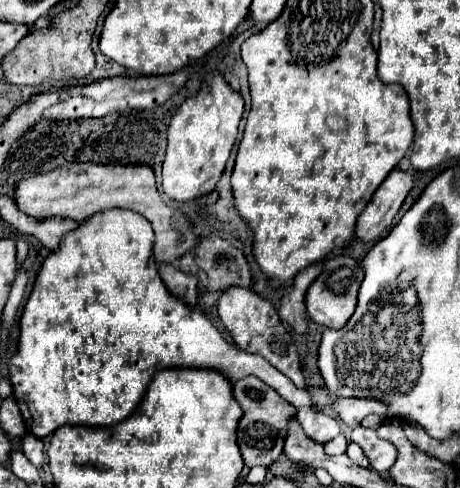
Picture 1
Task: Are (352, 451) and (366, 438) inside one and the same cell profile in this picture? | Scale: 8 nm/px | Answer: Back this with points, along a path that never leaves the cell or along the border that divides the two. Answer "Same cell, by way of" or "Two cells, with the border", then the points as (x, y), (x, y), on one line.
Two cells, with the border (350, 441), (357, 443), (364, 450), (366, 457), (368, 457), (370, 461), (371, 468)

